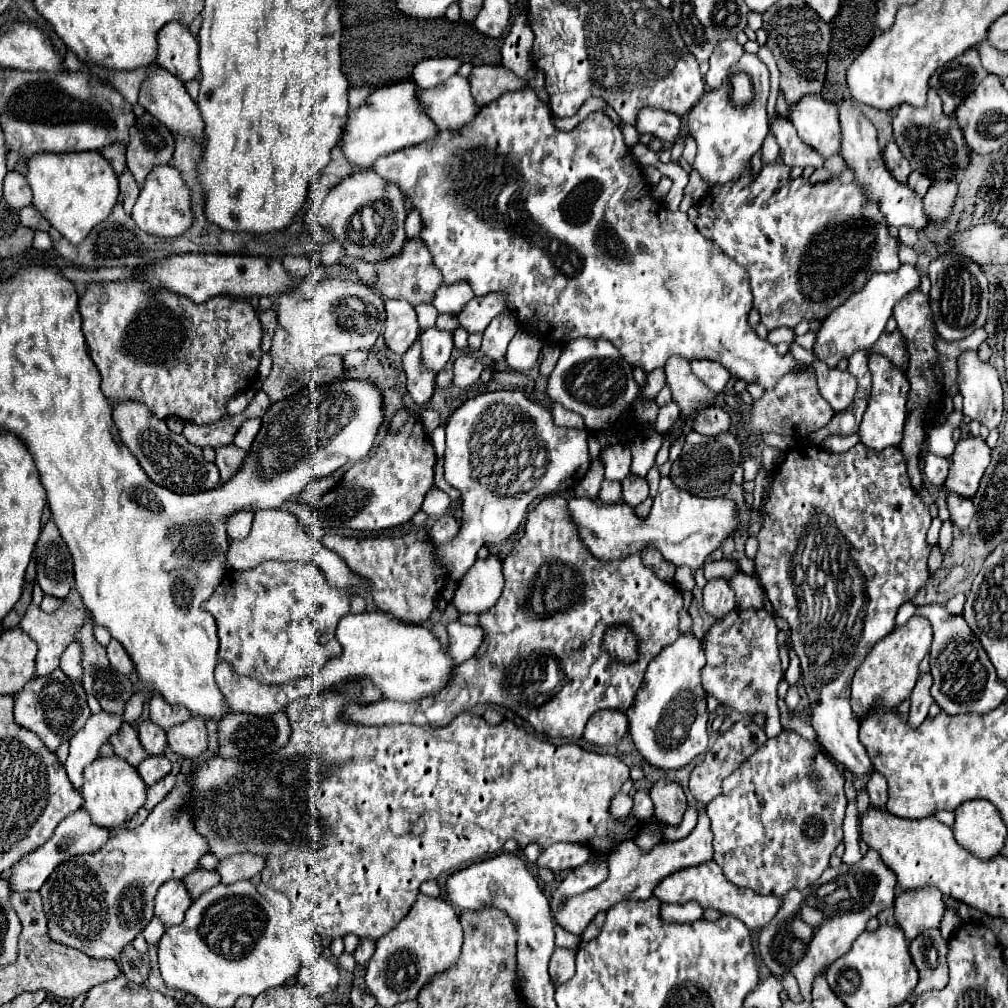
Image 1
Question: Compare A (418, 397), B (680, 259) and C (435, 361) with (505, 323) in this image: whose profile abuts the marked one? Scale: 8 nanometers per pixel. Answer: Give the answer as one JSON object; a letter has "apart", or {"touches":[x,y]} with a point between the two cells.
{"A":"apart","B":{"touches":[514,317]},"C":"apart"}

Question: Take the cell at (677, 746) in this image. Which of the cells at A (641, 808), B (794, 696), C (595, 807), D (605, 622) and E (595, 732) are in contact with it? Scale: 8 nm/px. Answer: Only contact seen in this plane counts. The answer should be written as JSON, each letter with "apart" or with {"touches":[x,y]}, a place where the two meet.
{"A":"apart","B":"apart","C":"apart","D":{"touches":[646,668]},"E":{"touches":[628,724]}}

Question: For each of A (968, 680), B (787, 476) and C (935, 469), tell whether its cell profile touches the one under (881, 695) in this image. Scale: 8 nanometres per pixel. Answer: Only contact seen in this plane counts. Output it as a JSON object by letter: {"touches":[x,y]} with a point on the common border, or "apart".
{"A":{"touches":[930,625]},"B":{"touches":[858,667]},"C":"apart"}

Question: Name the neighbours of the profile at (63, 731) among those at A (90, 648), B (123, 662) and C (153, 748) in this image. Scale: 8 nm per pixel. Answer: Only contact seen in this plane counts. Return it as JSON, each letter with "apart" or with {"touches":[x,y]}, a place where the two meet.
{"A":{"touches":[83,688]},"B":"apart","C":"apart"}

